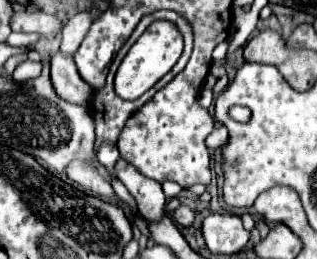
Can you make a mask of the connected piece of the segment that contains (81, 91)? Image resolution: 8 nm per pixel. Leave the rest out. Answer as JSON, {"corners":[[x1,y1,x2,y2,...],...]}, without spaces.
{"corners":[[60,51,50,61,50,81,54,91,66,99,68,103,90,107,90,95,94,95,94,89,80,79,76,65,70,57,64,57]]}

